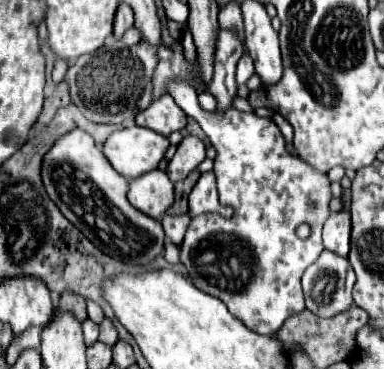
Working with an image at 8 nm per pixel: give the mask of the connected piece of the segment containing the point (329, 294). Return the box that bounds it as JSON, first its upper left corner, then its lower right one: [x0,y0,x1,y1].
[303,251,355,319]

